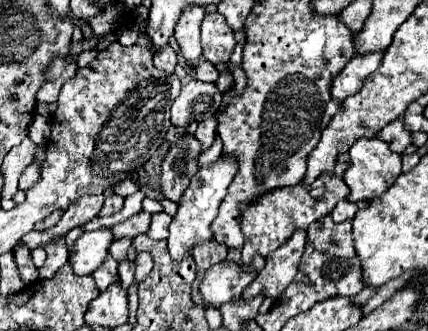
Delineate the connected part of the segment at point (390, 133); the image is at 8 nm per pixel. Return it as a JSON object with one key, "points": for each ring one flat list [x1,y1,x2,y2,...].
{"points":[[402,117,394,119,392,123,388,123,376,137,378,137,378,139,384,139,384,141,392,147,392,151,398,153,398,155,402,155,404,149,406,149,408,145,412,145,410,131,406,131,406,129,402,127]]}

